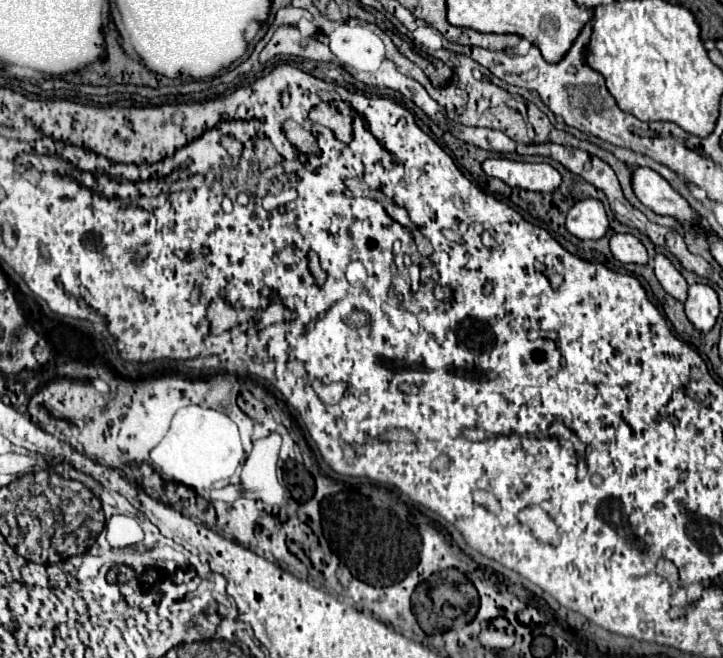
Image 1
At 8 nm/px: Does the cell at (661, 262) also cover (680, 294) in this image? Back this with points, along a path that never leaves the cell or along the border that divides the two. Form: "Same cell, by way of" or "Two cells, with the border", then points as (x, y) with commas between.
Same cell, by way of (676, 290)

